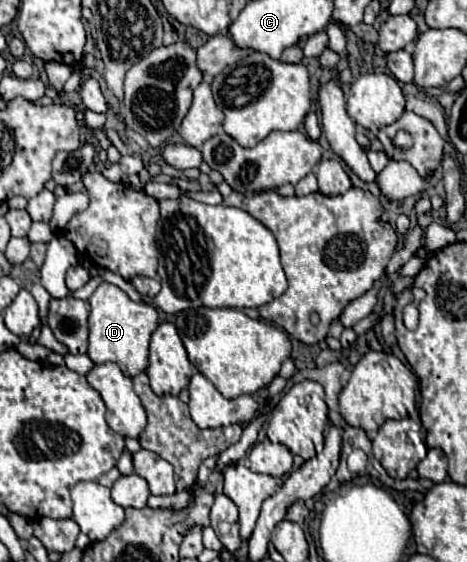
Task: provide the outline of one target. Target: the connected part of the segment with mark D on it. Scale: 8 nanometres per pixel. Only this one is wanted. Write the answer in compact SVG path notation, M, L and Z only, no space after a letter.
M101 282L89 298L89 358L95 364L115 362L125 376L143 372L149 364L149 338L159 324L159 314L151 304L133 302L119 286Z

